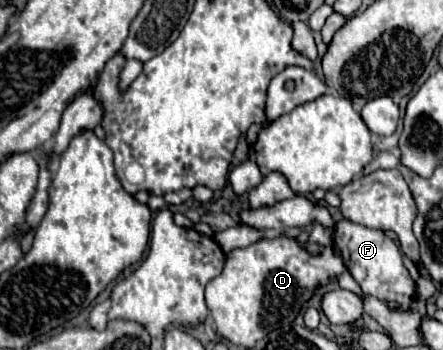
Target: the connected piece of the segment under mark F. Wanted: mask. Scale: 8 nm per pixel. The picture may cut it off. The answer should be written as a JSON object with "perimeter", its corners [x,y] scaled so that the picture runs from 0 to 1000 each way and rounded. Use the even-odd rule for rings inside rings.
{"perimeter":[[[774,623],[756,640],[752,709],[756,709],[761,731],[770,731],[788,783],[797,789],[797,800],[815,817],[815,829],[824,840],[856,851],[865,869],[892,863],[901,891],[923,886],[923,874],[937,863],[937,851],[941,851],[937,806],[910,754],[905,720],[896,714],[887,686],[874,680],[860,657],[837,657],[828,646],[815,646],[815,640],[801,640],[801,634]],[[756,674],[770,674],[761,691],[761,709],[756,709]]]}

